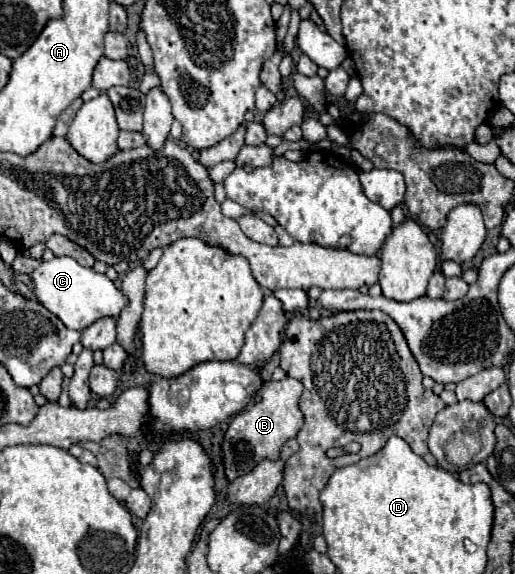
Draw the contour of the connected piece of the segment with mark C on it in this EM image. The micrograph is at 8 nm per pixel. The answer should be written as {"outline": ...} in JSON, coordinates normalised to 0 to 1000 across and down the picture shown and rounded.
{"outline":[[[132,446],[82,453],[82,460],[58,481],[66,491],[66,516],[74,519],[74,526],[89,533],[105,551],[113,551],[128,571],[140,575],[163,575],[183,557],[202,551],[229,551],[233,540],[245,533],[245,519],[221,498],[221,491],[206,484],[206,477],[155,463],[144,449]]]}

